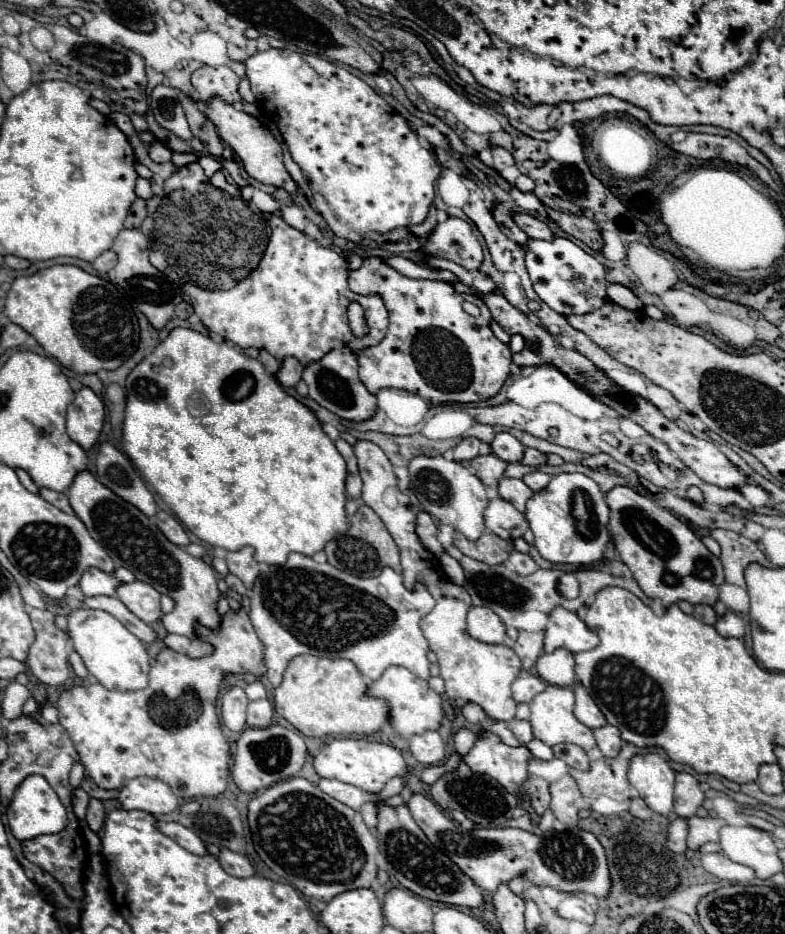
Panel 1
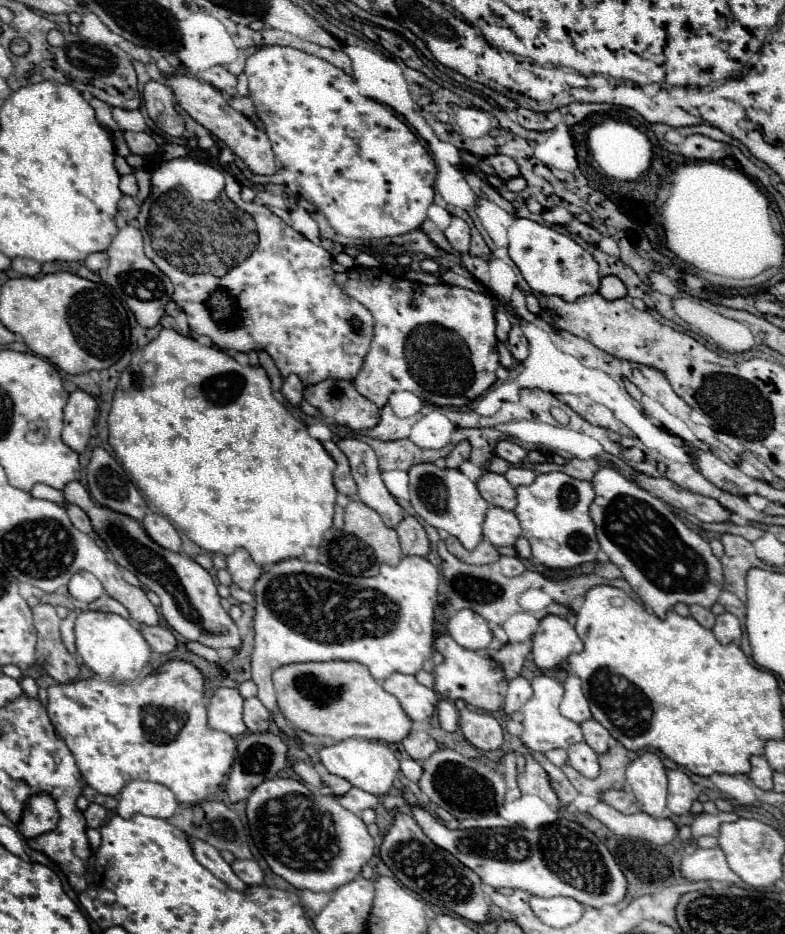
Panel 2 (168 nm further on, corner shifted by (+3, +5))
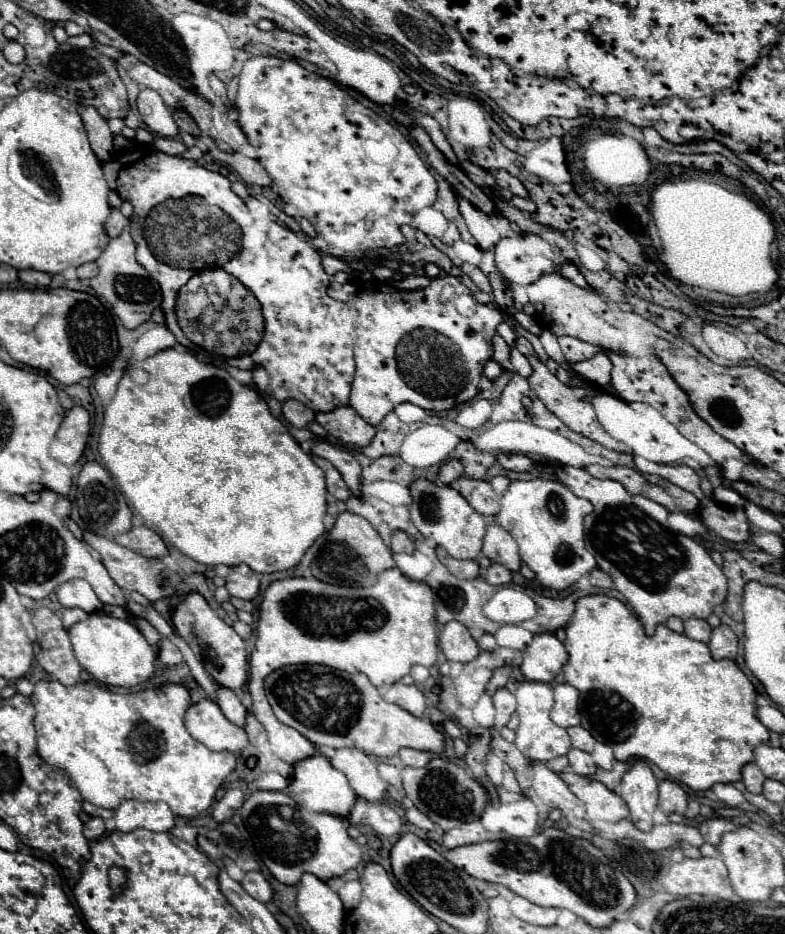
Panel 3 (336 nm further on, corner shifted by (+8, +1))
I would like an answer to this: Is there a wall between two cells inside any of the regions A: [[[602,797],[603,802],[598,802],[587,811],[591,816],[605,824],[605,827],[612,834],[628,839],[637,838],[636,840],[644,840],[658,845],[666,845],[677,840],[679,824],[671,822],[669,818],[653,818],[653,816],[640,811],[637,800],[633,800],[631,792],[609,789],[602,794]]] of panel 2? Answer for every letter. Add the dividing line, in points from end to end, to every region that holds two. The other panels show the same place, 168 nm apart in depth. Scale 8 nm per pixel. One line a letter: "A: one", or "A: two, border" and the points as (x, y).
A: two, border (603, 802), (605, 801), (610, 806), (624, 813), (639, 811)

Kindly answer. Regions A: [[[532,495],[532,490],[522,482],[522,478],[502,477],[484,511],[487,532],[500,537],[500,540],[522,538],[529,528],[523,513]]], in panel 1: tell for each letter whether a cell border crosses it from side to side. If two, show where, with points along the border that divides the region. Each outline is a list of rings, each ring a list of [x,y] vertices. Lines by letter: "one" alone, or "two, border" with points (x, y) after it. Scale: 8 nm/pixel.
A: two, border (494, 494), (511, 502), (522, 513)

